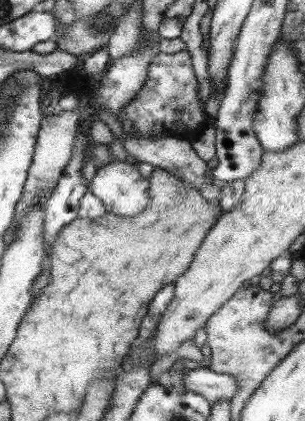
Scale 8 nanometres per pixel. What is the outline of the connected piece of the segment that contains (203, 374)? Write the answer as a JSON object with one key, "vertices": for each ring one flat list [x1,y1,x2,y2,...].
{"vertices":[[207,367,189,369,185,375,185,388,204,395,209,402,216,403,219,399,233,398,237,393,237,378,231,374,219,374]]}

